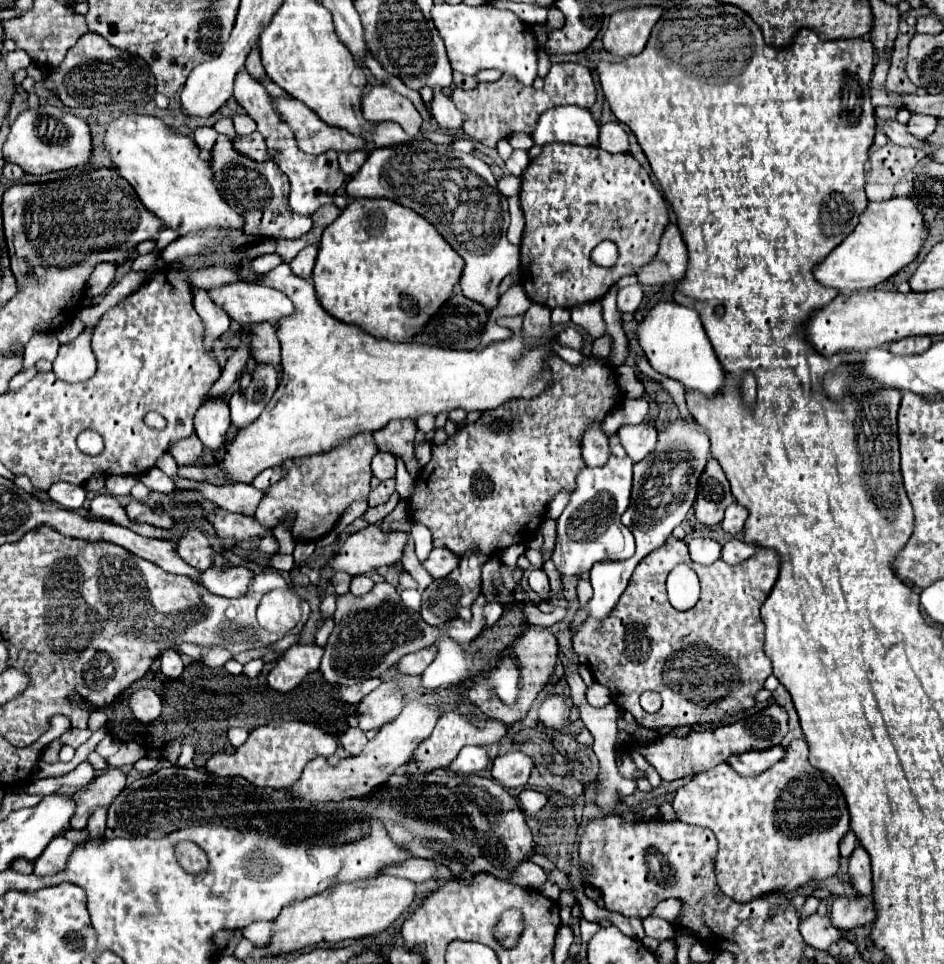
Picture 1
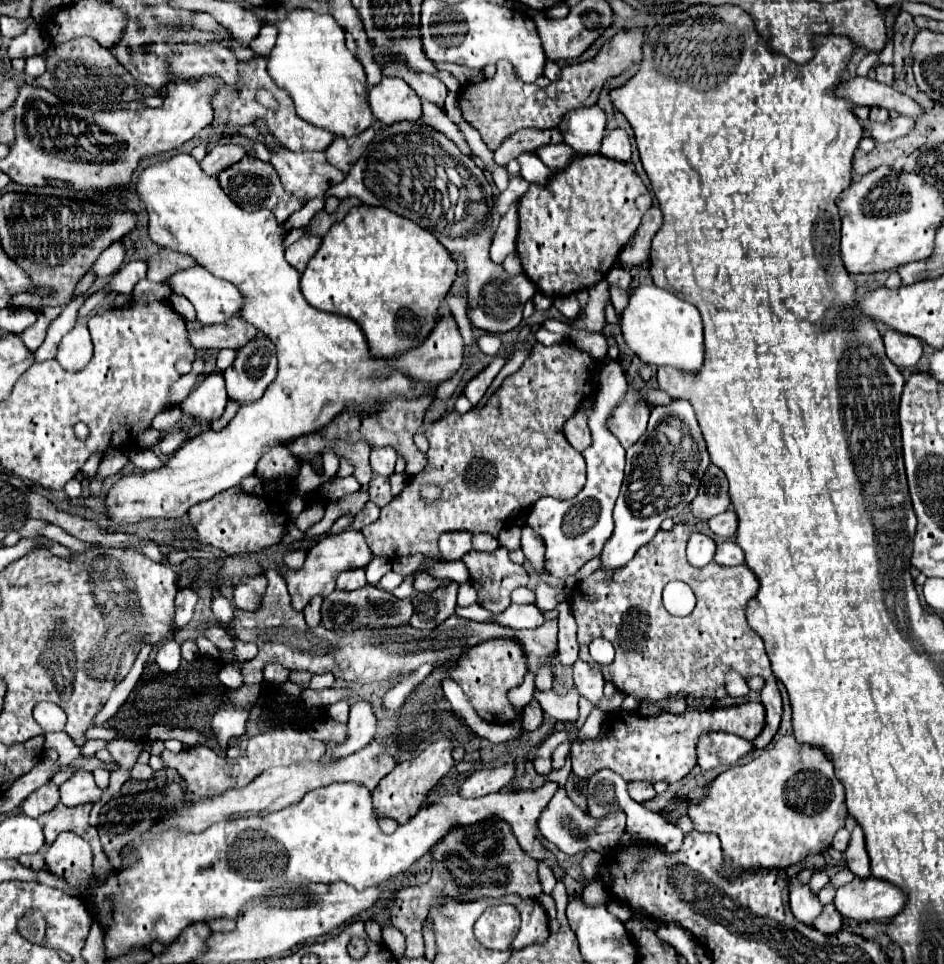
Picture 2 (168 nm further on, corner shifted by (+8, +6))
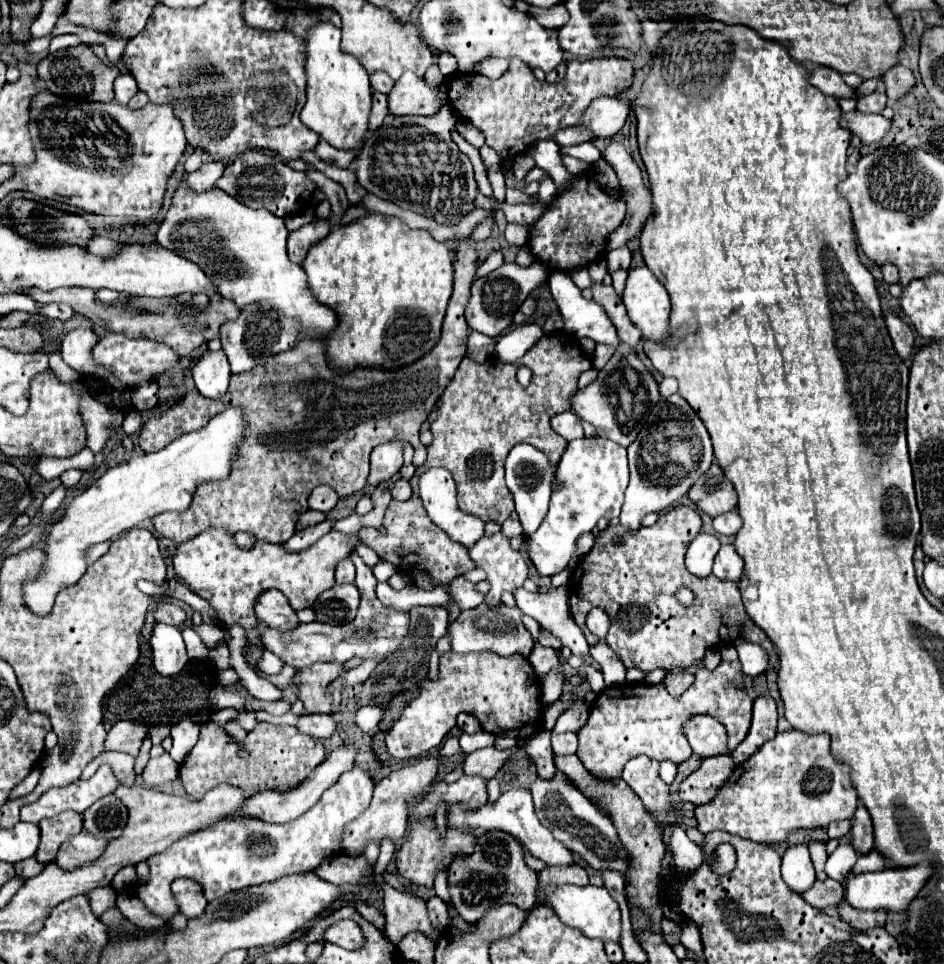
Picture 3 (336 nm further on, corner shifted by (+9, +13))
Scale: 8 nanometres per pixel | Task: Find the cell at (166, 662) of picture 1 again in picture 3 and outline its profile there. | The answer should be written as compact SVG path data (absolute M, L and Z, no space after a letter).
M154 624L152 638L152 664L162 676L176 676L188 662L184 640L180 628L168 624Z

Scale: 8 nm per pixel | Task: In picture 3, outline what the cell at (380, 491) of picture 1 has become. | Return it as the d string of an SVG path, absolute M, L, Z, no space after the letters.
M400 480L400 482L394 486L394 490L392 490L392 498L394 498L394 500L406 502L410 496L412 496L412 488L410 488L408 480Z

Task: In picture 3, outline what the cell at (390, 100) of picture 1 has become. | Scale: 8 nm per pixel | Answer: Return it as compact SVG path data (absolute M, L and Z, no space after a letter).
M404 72L388 94L392 116L434 116L442 104L446 104L444 92L428 86L424 78L412 72Z

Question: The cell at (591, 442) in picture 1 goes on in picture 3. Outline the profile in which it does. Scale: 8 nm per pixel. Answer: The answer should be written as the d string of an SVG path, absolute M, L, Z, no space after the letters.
M562 412L550 418L550 426L556 434L560 434L566 440L574 440L574 438L584 438L584 430L582 424L578 420L578 416L574 412Z

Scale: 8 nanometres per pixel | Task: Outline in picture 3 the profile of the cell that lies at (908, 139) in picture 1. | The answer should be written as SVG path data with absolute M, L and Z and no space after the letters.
M872 92L864 98L858 98L856 102L856 110L860 112L882 112L886 106L886 94L878 94L878 92Z

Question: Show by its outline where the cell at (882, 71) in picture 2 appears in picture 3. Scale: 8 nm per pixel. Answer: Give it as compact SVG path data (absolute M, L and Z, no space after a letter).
M896 64L892 70L888 70L882 80L884 80L886 96L890 98L890 102L900 100L914 88L914 74L912 74L912 70L904 68L902 64Z

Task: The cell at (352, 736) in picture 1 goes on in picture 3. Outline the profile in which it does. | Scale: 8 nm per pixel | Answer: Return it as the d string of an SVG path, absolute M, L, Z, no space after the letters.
M304 714L304 716L300 716L296 728L300 732L304 732L304 734L326 740L326 738L330 738L334 734L336 724L334 724L330 714Z

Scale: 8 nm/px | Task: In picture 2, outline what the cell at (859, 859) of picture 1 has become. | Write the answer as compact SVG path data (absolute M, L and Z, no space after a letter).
M859 825L851 831L851 841L849 841L849 847L845 851L845 863L847 863L847 869L855 877L859 877L859 879L871 877L869 855L865 851L865 837L863 837L863 831Z

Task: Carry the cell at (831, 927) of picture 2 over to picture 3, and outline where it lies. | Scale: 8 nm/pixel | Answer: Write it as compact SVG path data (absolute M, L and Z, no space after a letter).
M830 878L824 880L824 882L816 880L802 896L804 896L804 900L806 900L810 906L814 906L814 908L818 908L818 910L824 910L824 908L828 908L828 906L836 906L836 904L842 900L844 888L842 888L840 882L830 880Z

